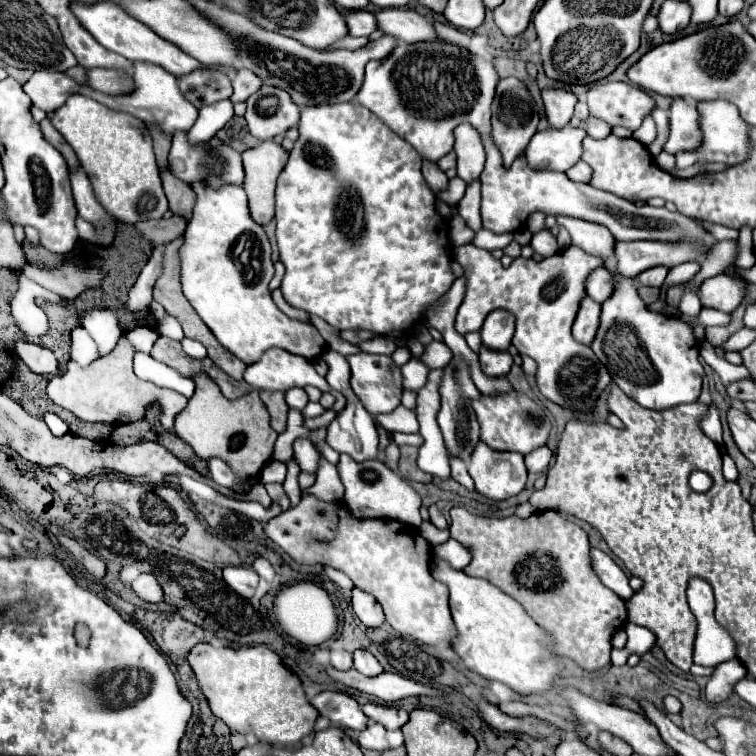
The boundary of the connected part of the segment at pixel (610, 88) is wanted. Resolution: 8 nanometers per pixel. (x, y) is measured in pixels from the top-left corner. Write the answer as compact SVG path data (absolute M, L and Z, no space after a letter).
M600 82L586 94L590 114L606 120L610 126L624 126L628 130L640 128L642 120L656 108L652 96L628 82Z

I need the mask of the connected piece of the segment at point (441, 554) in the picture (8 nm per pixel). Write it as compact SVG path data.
M446 540L446 544L438 544L434 548L434 554L442 560L446 560L454 570L464 570L464 566L472 560L472 554L468 552L466 546L458 544L456 540Z

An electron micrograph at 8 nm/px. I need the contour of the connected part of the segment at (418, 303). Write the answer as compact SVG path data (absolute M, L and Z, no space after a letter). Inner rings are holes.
M356 102L318 104L318 106L302 108L298 132L300 136L294 142L288 164L278 176L278 184L276 184L276 216L274 218L276 218L276 242L280 250L280 260L286 266L286 274L280 284L284 300L294 308L302 308L308 314L320 316L322 320L326 320L330 326L338 330L356 328L356 330L370 330L374 334L386 334L392 330L398 330L398 332L412 330L414 324L420 322L424 308L434 304L456 280L450 270L452 258L450 258L450 244L448 244L448 220L440 218L434 210L436 196L424 182L424 176L420 172L422 160L418 152L414 162L414 148L406 140L402 140L394 130L382 124L382 120L378 120L368 108L362 108Z

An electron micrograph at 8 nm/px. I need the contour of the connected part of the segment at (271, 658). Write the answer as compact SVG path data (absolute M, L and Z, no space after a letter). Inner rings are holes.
M196 644L188 654L188 662L214 716L232 730L240 734L252 732L262 742L282 746L298 744L304 736L312 734L318 718L316 708L308 702L298 676L266 646L214 648L210 644Z

